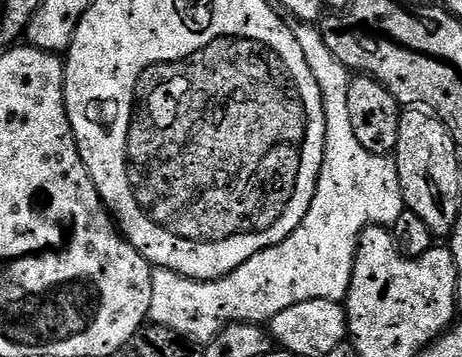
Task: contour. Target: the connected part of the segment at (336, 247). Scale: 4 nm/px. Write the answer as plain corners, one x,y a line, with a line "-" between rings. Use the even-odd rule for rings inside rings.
287,17
286,22
289,31
293,31
293,39
297,39
301,51
305,51
305,63
309,63
309,71
313,71
317,87
321,87
321,103
327,120
325,155
313,203
305,219
301,219
298,227
280,245
274,245
253,255
253,259
241,263
241,267
237,267
228,277
218,277
215,281
194,281
192,277
182,277
180,273
168,269
152,268
153,299
149,303
150,324
169,327
190,341
211,341
222,331
224,325
232,323
270,323
274,317
281,315
281,311
289,311
289,307
297,307
297,303
305,303
309,299
346,302
360,235
372,225
394,226
395,220
405,212
401,183
394,160
390,156
378,157
365,151
365,147
357,143
357,135
353,135
353,127
347,118
349,71
335,58
333,51
325,47
323,34
314,24
299,21
296,17

